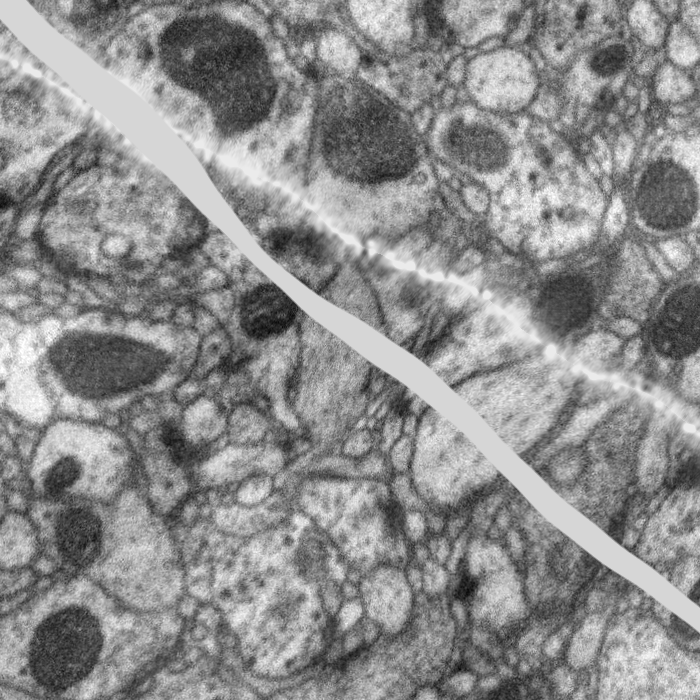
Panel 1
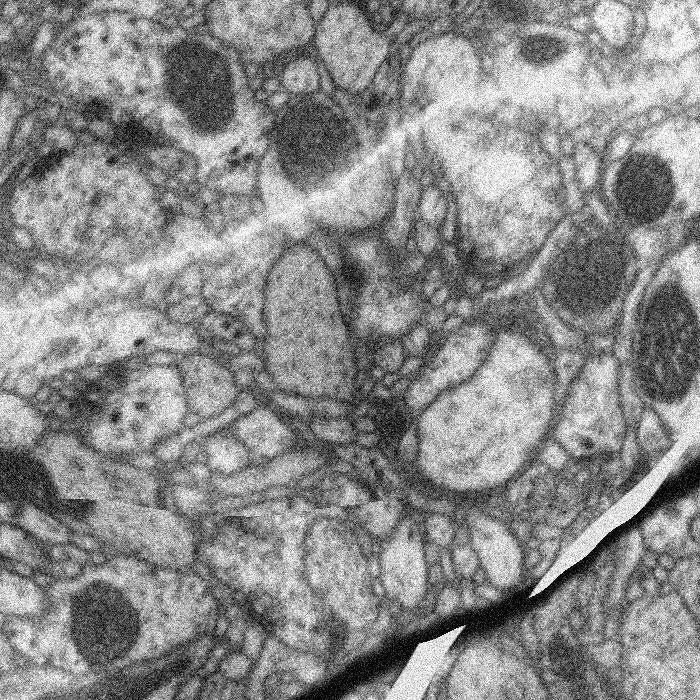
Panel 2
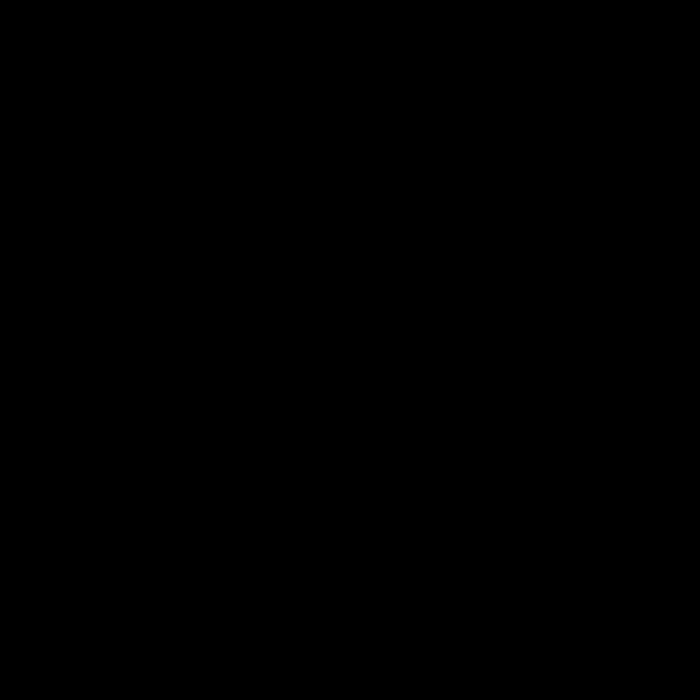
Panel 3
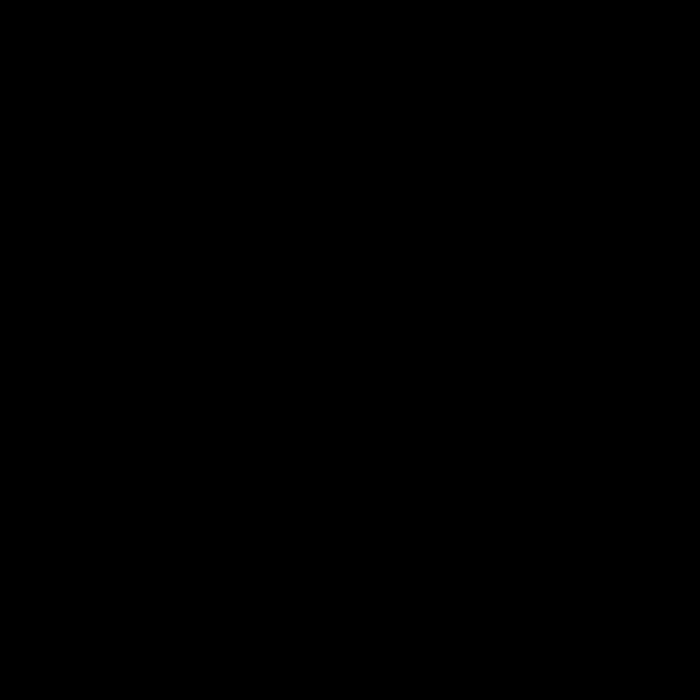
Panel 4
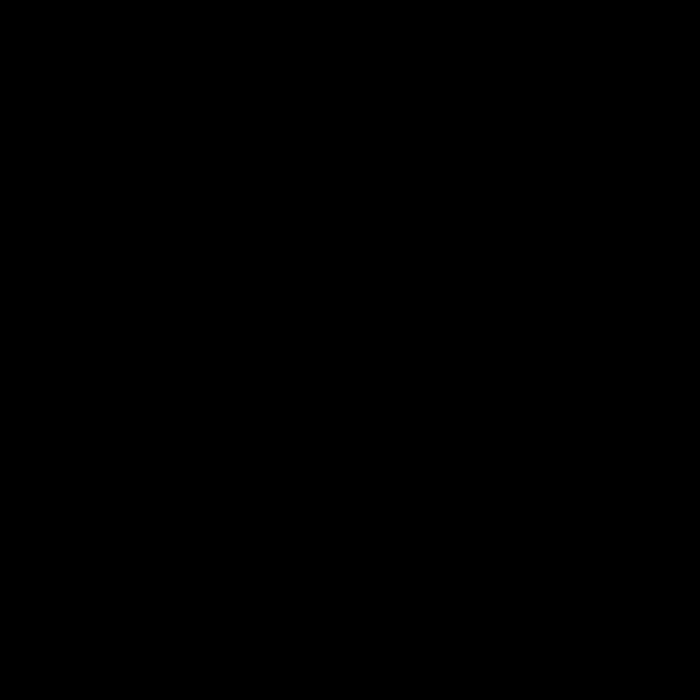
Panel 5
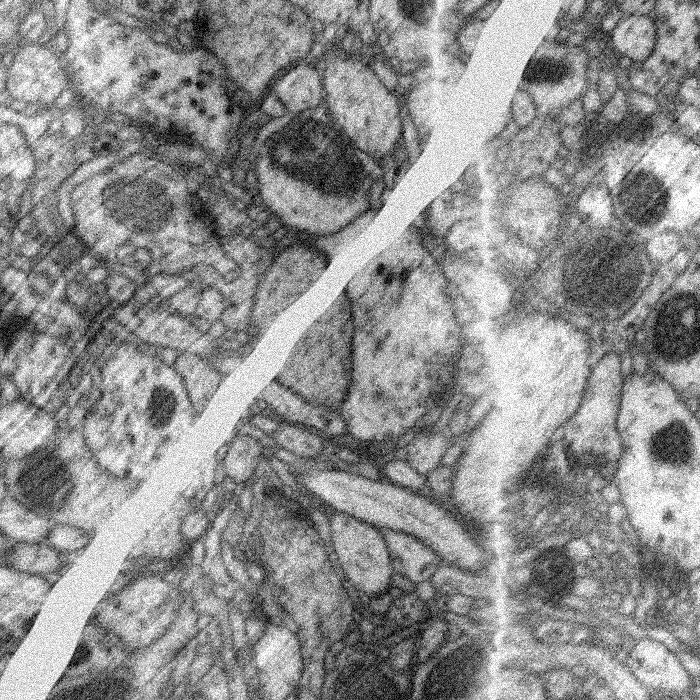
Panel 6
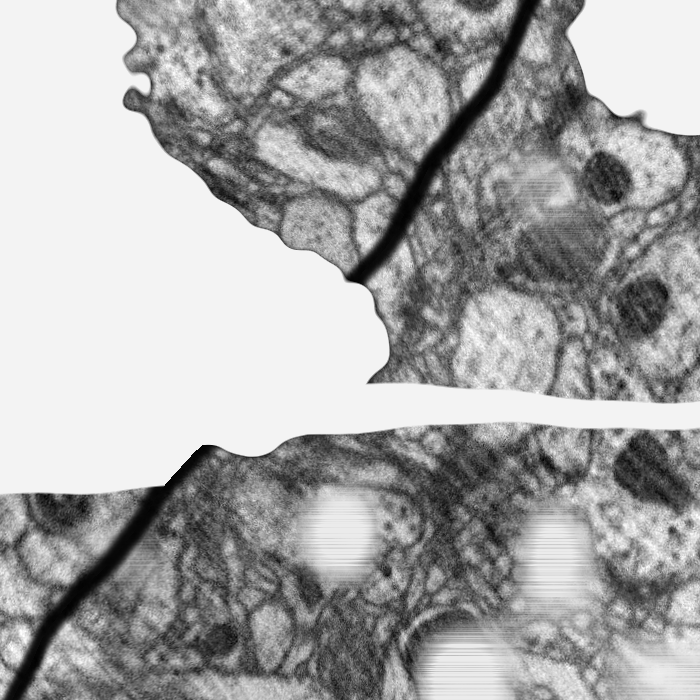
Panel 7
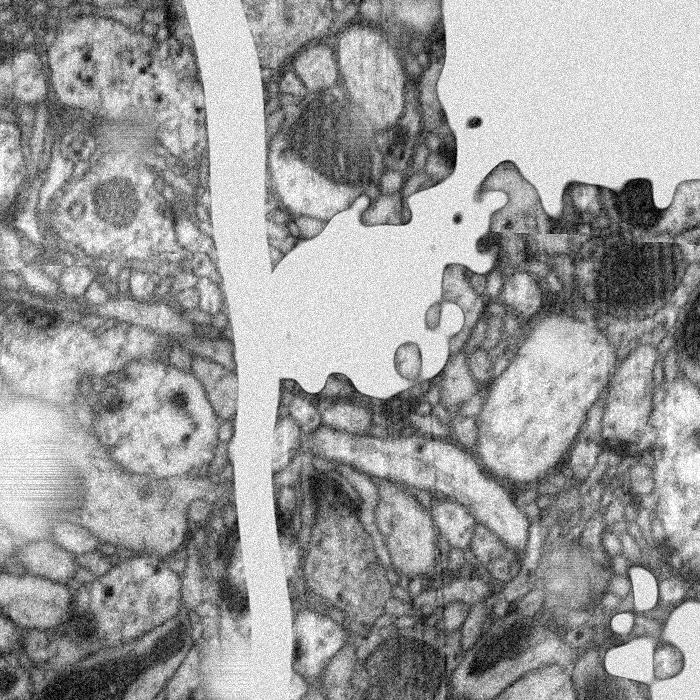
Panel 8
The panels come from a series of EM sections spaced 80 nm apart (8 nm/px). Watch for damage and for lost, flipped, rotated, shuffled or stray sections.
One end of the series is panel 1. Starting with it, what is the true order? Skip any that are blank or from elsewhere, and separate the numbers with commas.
1, 2, 8, 6, 7

